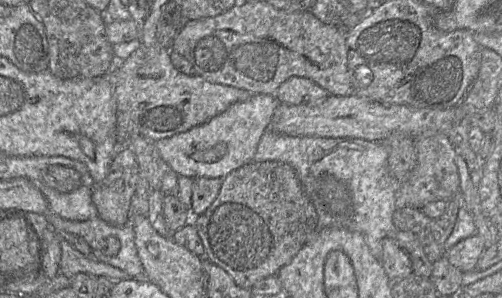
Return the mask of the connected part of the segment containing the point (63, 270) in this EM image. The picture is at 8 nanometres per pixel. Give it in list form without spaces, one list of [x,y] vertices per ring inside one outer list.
[[[66,239],[61,240],[60,273],[68,279],[72,279],[79,273],[93,275],[94,277],[106,277],[113,282],[133,279],[119,268],[99,262],[95,258],[85,257]]]

